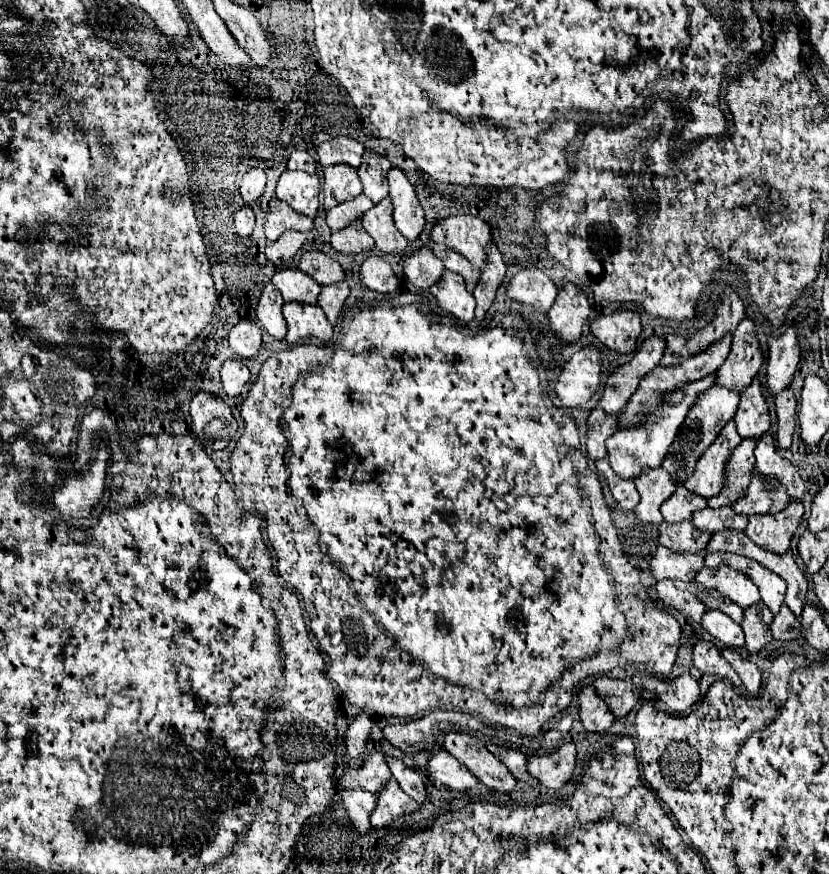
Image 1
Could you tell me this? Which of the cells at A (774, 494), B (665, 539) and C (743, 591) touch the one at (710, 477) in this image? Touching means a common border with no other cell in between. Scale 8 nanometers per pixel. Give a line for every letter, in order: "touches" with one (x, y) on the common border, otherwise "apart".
A: apart
B: apart
C: apart

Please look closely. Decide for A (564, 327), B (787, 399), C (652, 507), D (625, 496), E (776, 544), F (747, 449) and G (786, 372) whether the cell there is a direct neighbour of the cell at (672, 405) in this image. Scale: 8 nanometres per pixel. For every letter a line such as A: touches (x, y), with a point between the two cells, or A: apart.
A: apart
B: apart
C: touches (648, 468)
D: touches (615, 472)
E: apart
F: apart
G: apart

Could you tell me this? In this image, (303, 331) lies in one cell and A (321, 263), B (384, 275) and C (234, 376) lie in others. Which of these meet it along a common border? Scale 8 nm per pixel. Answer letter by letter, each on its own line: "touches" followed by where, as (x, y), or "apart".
A: apart
B: apart
C: apart

